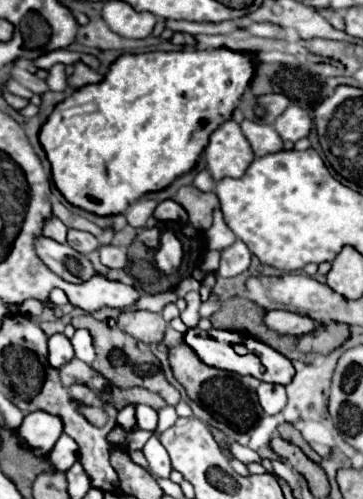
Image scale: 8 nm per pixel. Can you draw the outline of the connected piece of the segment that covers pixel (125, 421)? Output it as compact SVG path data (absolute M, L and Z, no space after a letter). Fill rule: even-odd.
M125 406L117 414L117 424L125 430L125 434L131 434L137 430L137 418L135 418L135 406Z

